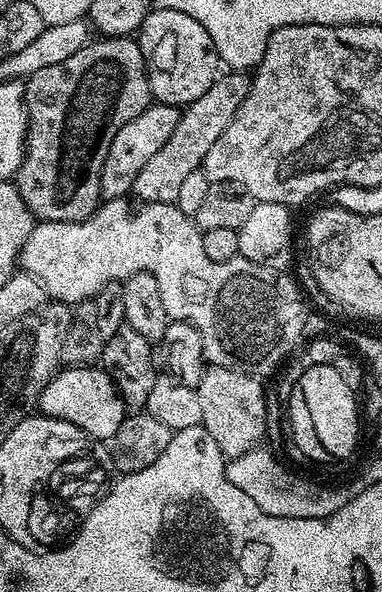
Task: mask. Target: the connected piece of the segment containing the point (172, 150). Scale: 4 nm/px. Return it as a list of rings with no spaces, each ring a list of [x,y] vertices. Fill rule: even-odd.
[[[229,70],[218,75],[211,90],[207,90],[207,94],[202,94],[200,98],[195,98],[195,102],[191,102],[182,111],[179,126],[175,126],[171,138],[167,138],[163,150],[158,150],[151,162],[147,162],[143,170],[139,170],[131,189],[132,195],[137,195],[138,201],[147,204],[174,203],[179,198],[179,186],[192,171],[204,165],[207,150],[215,146],[215,138],[219,138],[219,134],[223,134],[227,126],[231,126],[231,118],[235,118],[239,106],[243,106],[247,98],[250,83],[250,77],[241,70]]]

